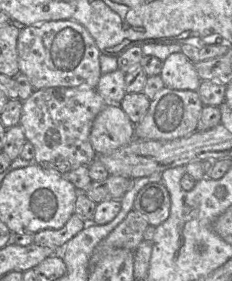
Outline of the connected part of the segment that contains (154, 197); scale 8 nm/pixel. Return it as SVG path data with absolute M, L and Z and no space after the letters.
M162 182L146 184L133 203L133 209L141 213L153 226L158 226L168 218L170 208L170 194Z

